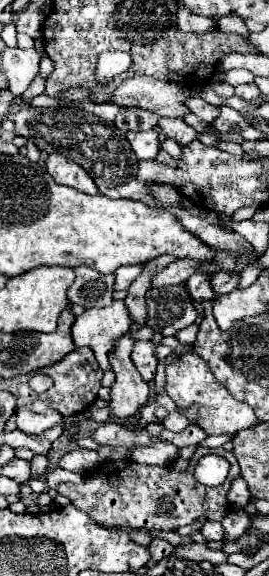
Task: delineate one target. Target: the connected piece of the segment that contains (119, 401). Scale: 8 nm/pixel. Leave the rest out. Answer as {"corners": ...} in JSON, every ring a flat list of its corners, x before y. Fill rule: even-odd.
{"corners":[[127,331,115,345,115,351,111,351,111,369,115,371,115,383,111,385,111,413,119,419,139,415,141,405,149,397,149,385,131,361,133,343,135,339,131,331]]}

